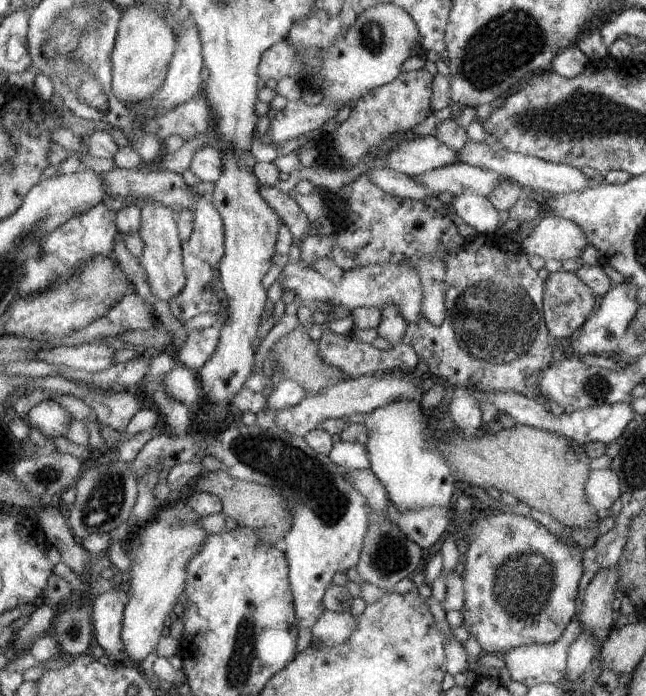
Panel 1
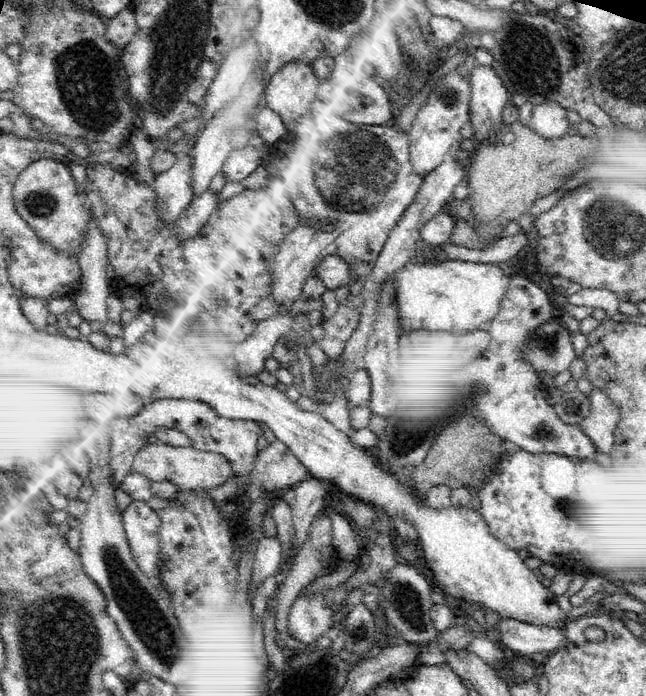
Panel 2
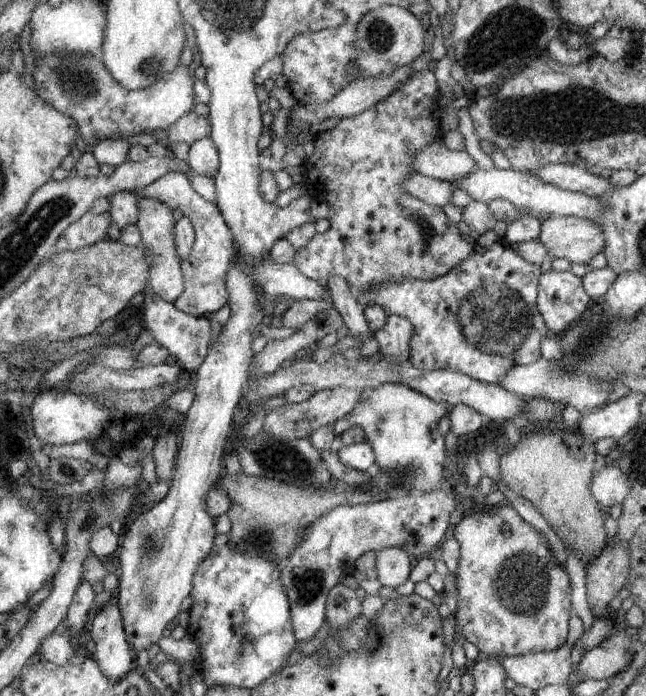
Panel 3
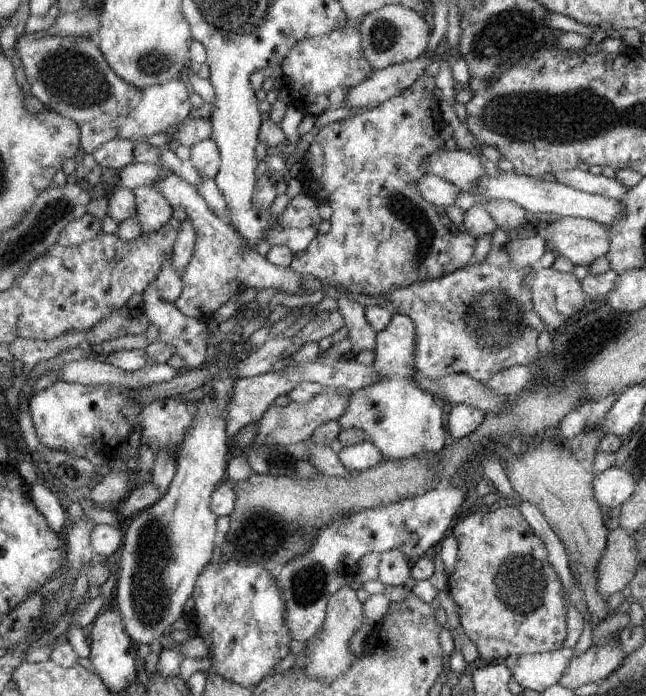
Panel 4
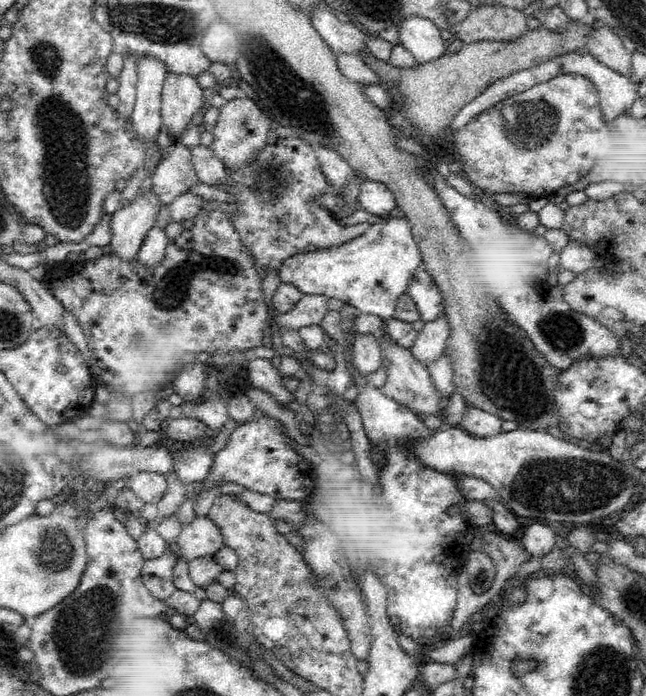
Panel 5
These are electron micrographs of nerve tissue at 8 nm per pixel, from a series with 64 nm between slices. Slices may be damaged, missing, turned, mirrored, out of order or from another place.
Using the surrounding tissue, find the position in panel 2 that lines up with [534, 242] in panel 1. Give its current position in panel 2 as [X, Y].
[286, 119]

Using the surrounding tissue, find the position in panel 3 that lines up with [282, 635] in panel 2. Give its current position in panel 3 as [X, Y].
[32, 398]

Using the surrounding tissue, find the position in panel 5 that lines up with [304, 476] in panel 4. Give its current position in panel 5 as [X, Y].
[452, 350]

